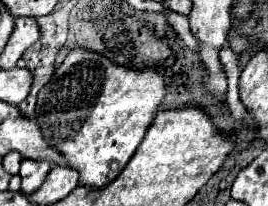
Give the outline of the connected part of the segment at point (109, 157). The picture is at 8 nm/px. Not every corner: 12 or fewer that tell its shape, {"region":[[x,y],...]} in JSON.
{"region":[[73,49],[39,91],[35,121],[105,187],[163,97],[155,67]]}

